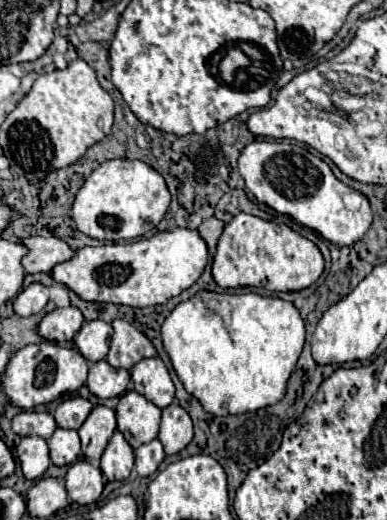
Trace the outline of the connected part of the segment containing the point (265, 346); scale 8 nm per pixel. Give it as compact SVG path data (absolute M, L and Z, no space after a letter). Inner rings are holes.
M201 291L193 299L179 303L171 311L171 315L161 325L161 339L185 391L191 393L207 413L221 417L221 415L239 415L257 411L261 407L275 405L277 401L283 399L289 375L295 369L295 363L305 343L305 323L295 305L283 299L261 297L257 293L219 295ZM221 301L227 301L233 307L229 329L223 327L221 317L217 315L217 307Z

